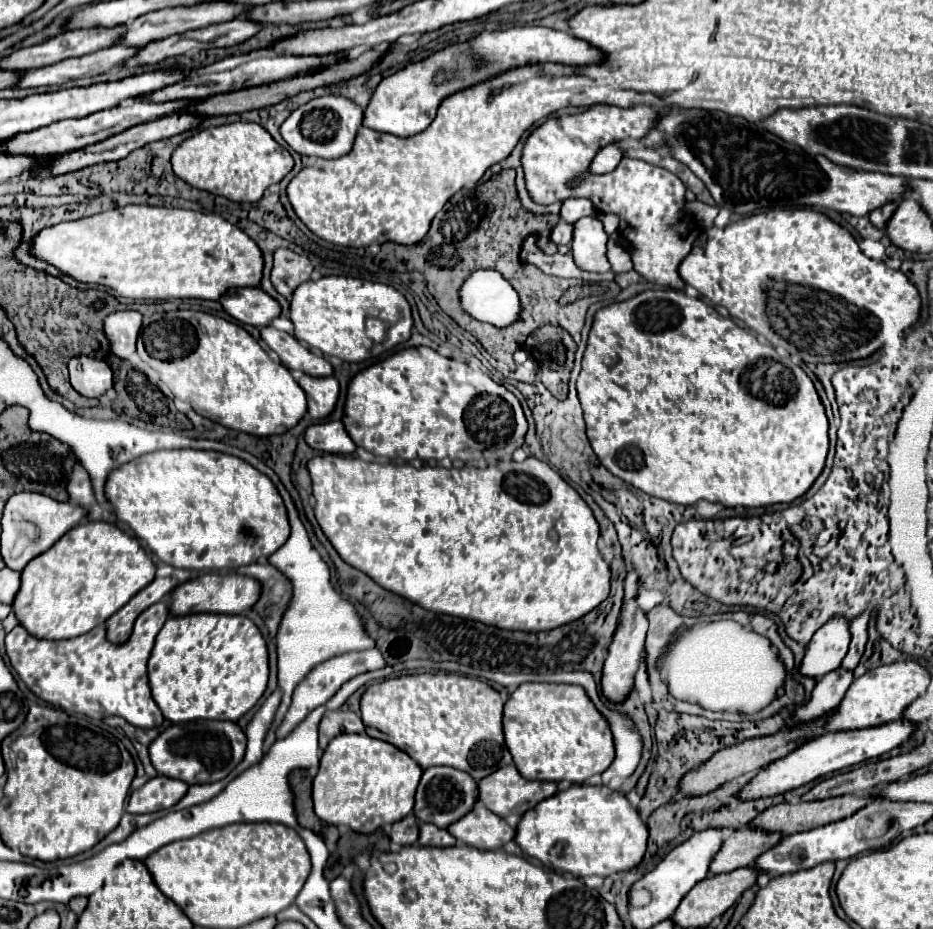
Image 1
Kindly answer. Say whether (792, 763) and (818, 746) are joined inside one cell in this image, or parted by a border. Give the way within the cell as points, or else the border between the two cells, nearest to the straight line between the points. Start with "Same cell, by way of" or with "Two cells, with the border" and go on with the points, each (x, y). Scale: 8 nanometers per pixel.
Same cell, by way of (805, 759)

